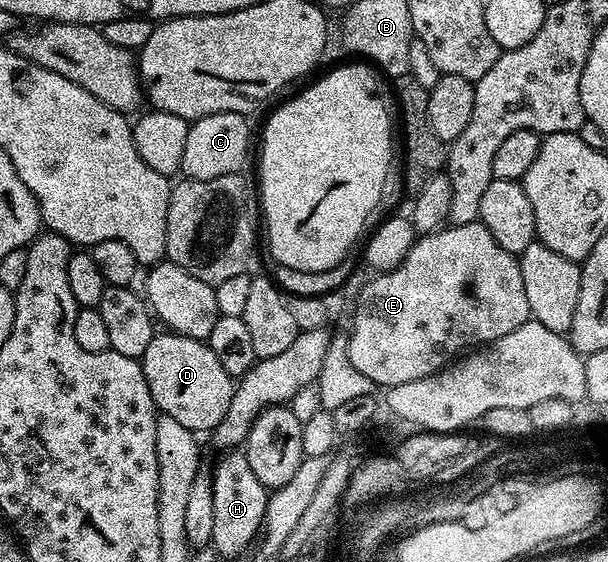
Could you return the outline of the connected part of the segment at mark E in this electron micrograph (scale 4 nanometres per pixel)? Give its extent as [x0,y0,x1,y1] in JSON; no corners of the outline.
[349,220,530,387]

